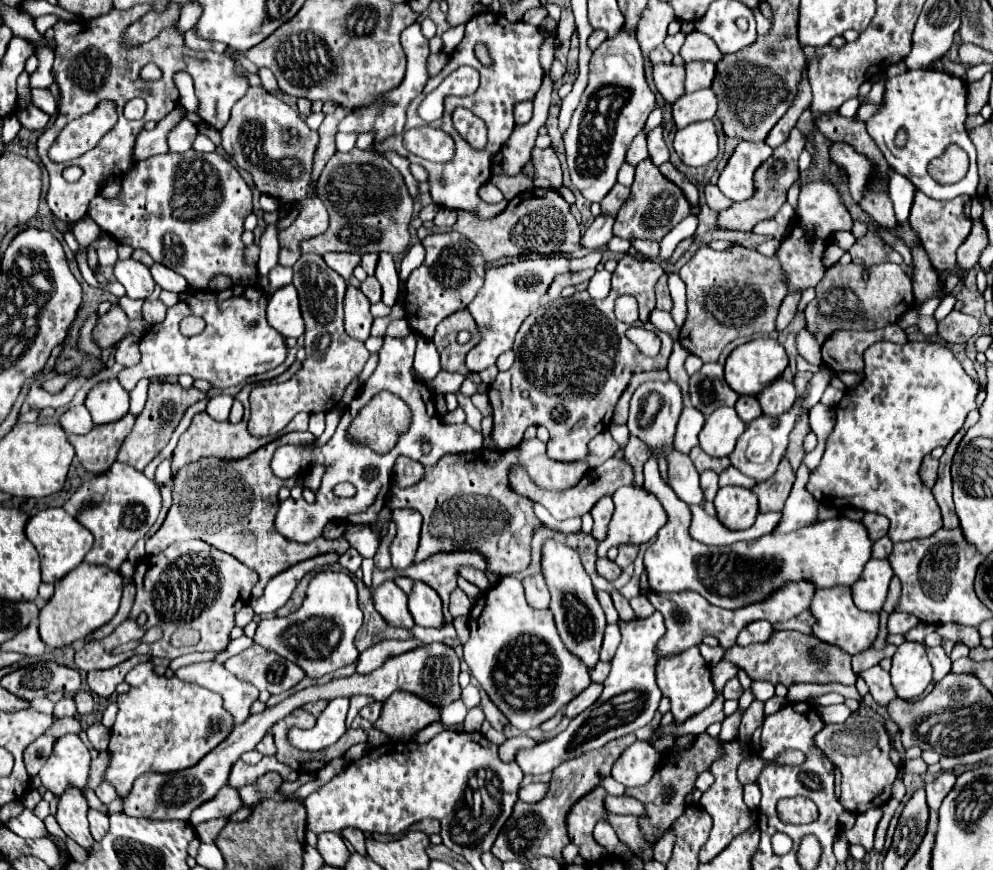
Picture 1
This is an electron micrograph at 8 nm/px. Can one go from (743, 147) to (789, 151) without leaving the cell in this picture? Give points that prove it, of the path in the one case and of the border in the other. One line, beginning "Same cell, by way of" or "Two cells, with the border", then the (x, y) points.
Two cells, with the border (735, 203), (749, 200), (755, 196), (755, 173), (766, 160), (772, 157), (774, 150)

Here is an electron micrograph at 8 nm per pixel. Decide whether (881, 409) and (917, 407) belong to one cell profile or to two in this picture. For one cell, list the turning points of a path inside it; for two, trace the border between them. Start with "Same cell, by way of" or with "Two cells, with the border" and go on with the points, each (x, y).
Same cell, by way of (899, 410)

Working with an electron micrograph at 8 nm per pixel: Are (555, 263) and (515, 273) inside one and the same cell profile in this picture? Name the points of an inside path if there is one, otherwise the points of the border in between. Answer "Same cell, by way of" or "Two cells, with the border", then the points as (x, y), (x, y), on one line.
Same cell, by way of (535, 266)

